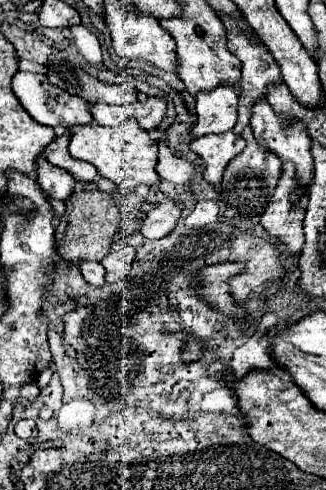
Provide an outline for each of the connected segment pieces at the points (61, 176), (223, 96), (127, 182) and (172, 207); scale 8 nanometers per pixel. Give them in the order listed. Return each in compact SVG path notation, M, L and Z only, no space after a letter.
M44 154L38 156L36 160L36 180L48 198L58 198L58 200L66 200L68 192L72 192L76 184L72 174L48 164L48 160L44 160Z
M214 88L196 96L198 122L192 128L192 138L206 134L222 134L234 128L238 118L238 94L234 88Z
M128 118L116 128L94 126L94 124L72 128L70 154L78 160L90 162L104 178L112 180L122 188L136 188L140 184L152 186L160 182L160 176L156 174L158 144L152 138L148 138L148 132L140 128L134 118Z
M166 198L166 200L158 202L142 220L142 228L140 228L142 236L152 238L152 240L168 236L174 230L182 210L184 210L184 204L180 204L176 200Z

